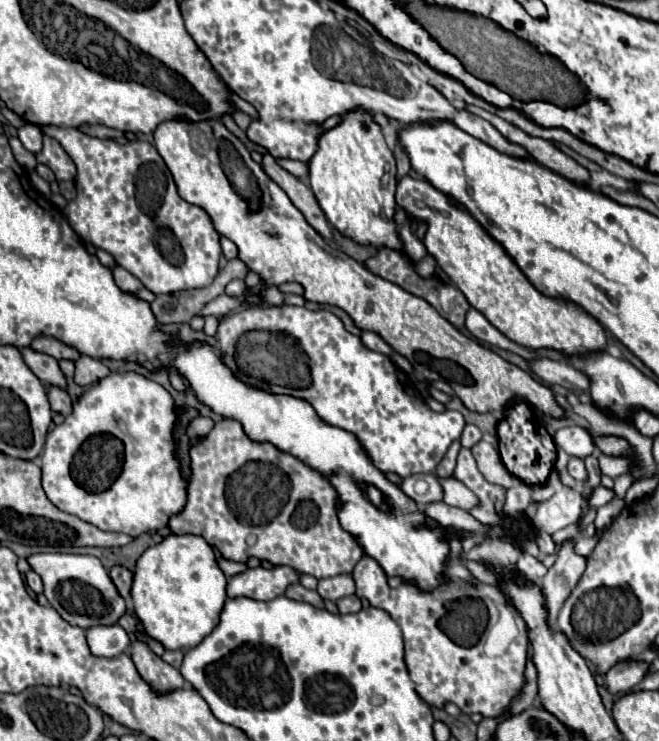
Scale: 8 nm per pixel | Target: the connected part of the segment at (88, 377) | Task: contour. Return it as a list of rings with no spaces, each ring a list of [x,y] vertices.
[[[81,356],[75,362],[75,382],[79,386],[91,386],[95,382],[99,382],[101,378],[109,376],[109,368],[97,360],[97,358],[89,358],[89,356]]]

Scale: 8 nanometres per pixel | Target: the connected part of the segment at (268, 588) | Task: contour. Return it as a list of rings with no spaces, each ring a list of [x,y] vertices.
[[[275,566],[275,568],[247,568],[245,572],[229,578],[227,596],[229,598],[253,598],[253,600],[273,600],[283,596],[289,584],[297,584],[299,574],[293,568]]]

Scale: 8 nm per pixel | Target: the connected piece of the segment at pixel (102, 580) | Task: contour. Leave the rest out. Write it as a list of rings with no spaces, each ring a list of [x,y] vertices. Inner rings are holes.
[[[31,554],[27,556],[29,566],[41,576],[45,596],[51,606],[73,626],[111,626],[125,612],[125,600],[117,594],[109,572],[103,568],[99,558],[83,554]]]

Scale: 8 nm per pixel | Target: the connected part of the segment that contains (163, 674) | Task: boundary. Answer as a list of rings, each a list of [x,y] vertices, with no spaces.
[[[135,640],[131,644],[131,660],[135,662],[135,668],[141,674],[141,678],[145,682],[149,682],[153,686],[153,690],[157,690],[157,692],[169,692],[169,690],[177,690],[177,688],[185,686],[185,680],[179,674],[179,670],[175,670],[173,666],[163,662],[141,640]]]

